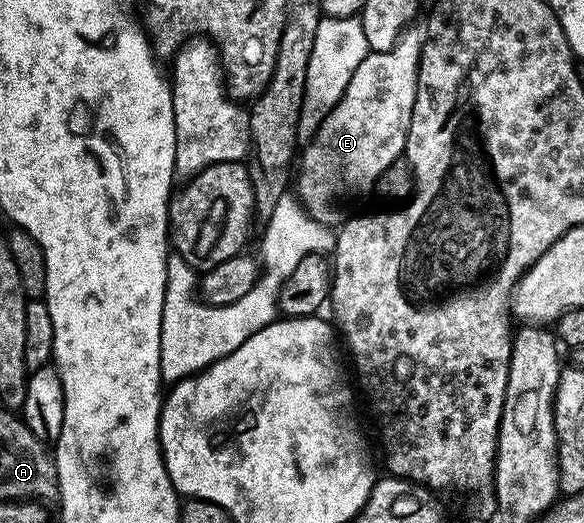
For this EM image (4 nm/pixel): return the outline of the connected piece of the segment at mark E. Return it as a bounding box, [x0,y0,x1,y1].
[295,27,425,225]

